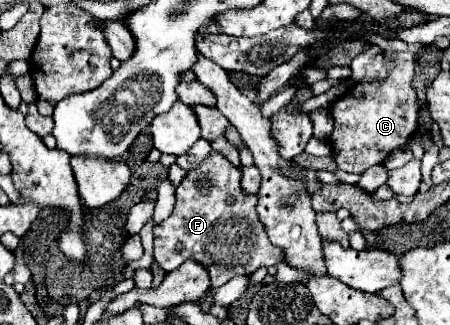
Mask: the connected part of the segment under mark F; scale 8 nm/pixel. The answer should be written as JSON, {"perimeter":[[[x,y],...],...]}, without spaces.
{"perimeter":[[[212,151],[196,169],[188,171],[182,183],[176,187],[176,205],[168,219],[158,223],[154,227],[154,259],[156,263],[170,273],[178,265],[182,265],[186,259],[196,259],[210,271],[212,287],[220,287],[228,283],[236,275],[248,275],[254,273],[258,267],[272,267],[278,261],[284,259],[284,253],[280,247],[274,247],[268,241],[268,235],[258,221],[256,215],[256,195],[248,195],[240,187],[240,169],[234,167],[222,153]]]}

